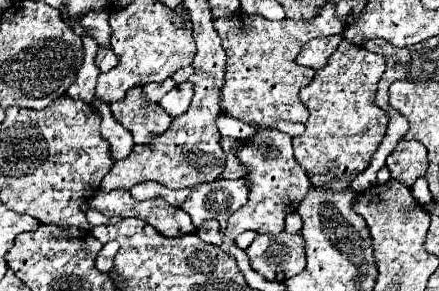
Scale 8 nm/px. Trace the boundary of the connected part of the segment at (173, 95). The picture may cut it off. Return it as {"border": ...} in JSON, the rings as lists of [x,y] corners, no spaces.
{"border":[[[183,82],[183,84],[177,84],[175,90],[171,90],[167,96],[163,96],[163,100],[159,102],[159,106],[163,110],[167,110],[167,114],[171,118],[175,118],[175,116],[181,116],[188,109],[192,96],[193,90],[191,90],[191,84]]]}

